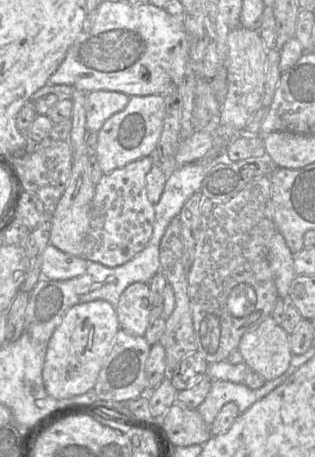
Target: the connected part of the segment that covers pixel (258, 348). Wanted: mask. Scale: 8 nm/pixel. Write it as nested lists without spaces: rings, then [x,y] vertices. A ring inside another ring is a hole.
[[[271,316],[244,333],[238,350],[243,362],[267,382],[284,374],[293,357],[289,334]]]

